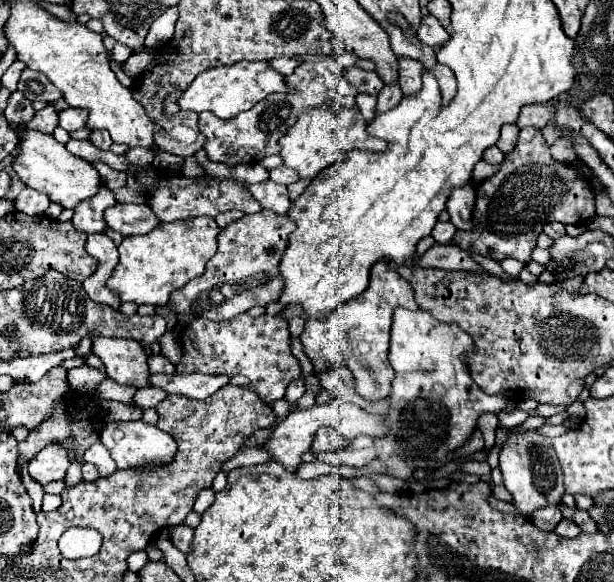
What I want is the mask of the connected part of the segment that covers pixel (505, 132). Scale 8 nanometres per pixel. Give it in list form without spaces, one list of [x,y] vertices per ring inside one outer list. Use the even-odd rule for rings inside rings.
[[[514,123],[504,125],[504,127],[502,127],[502,135],[500,135],[500,139],[498,139],[496,147],[498,147],[500,151],[504,151],[504,153],[510,153],[510,151],[516,147],[518,131],[520,131],[520,129],[518,129]]]

